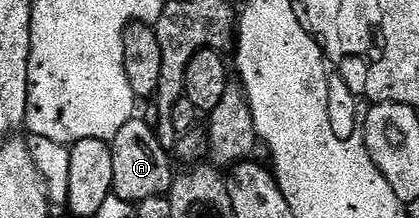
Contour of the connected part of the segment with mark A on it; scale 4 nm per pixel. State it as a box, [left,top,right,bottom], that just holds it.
[112,118,176,202]

